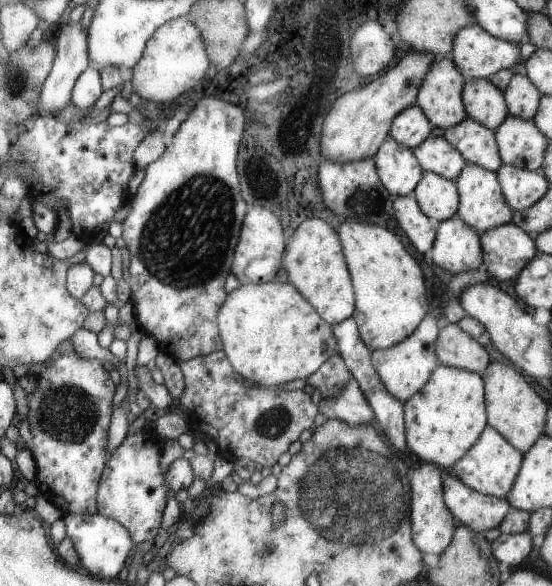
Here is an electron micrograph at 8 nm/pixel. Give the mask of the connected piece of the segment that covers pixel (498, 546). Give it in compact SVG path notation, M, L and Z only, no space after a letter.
M526 531L516 534L500 533L500 536L492 542L491 550L497 562L508 564L512 570L530 554L532 538Z

